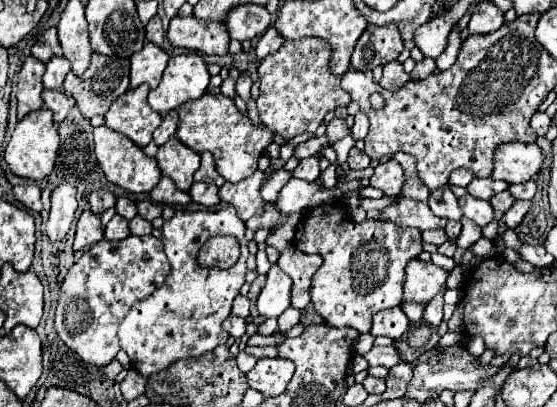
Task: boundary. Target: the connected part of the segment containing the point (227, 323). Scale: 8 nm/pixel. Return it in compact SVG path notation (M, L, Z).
M228 316L228 318L224 320L224 330L238 340L238 338L242 338L244 332L246 332L246 320L244 320L244 318L238 318L238 316Z

